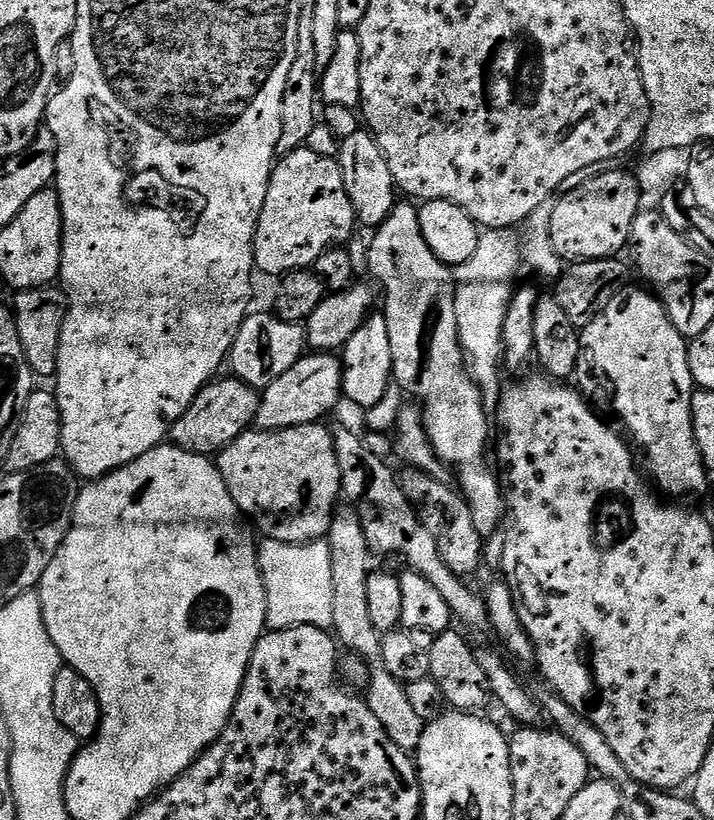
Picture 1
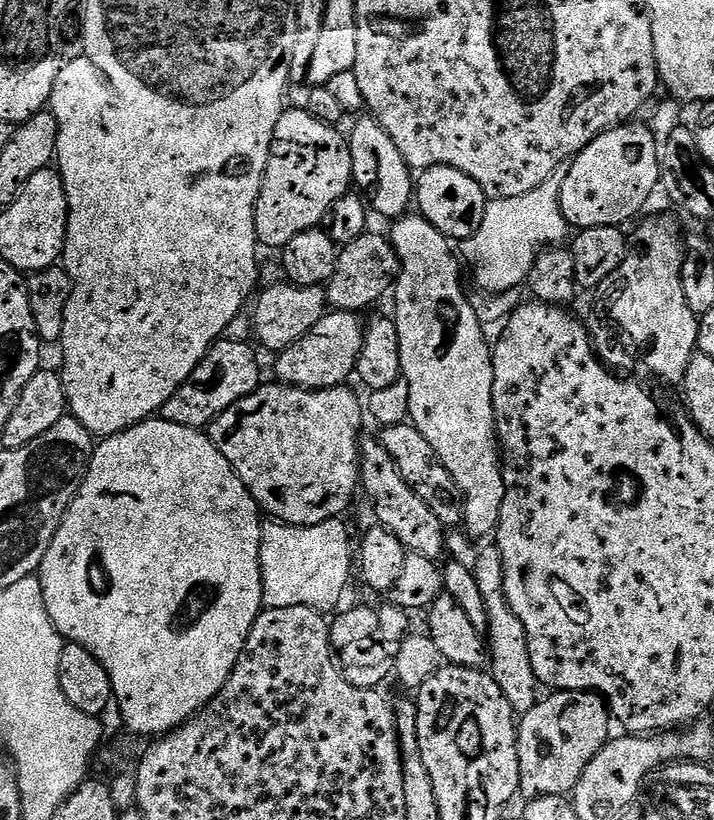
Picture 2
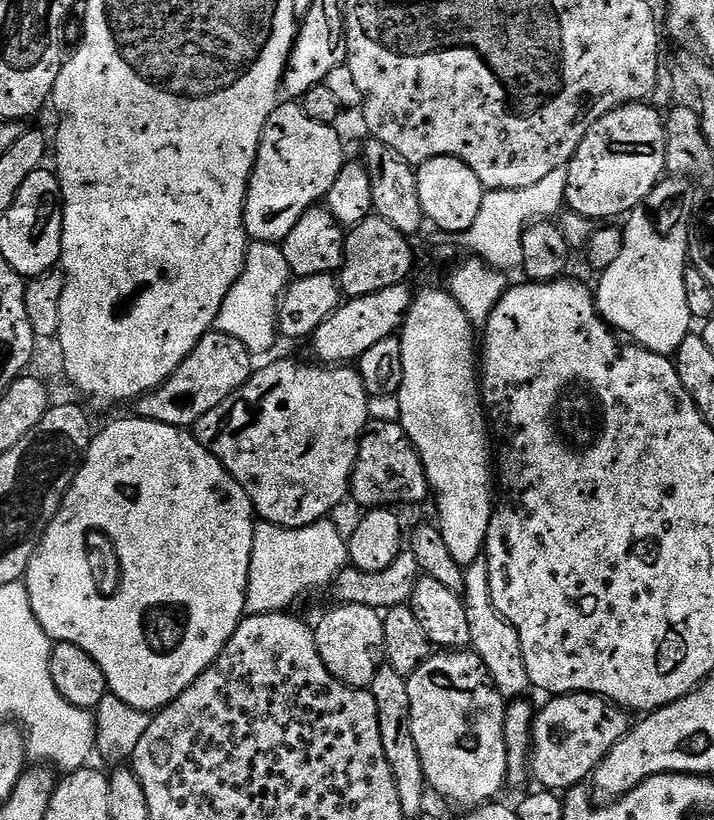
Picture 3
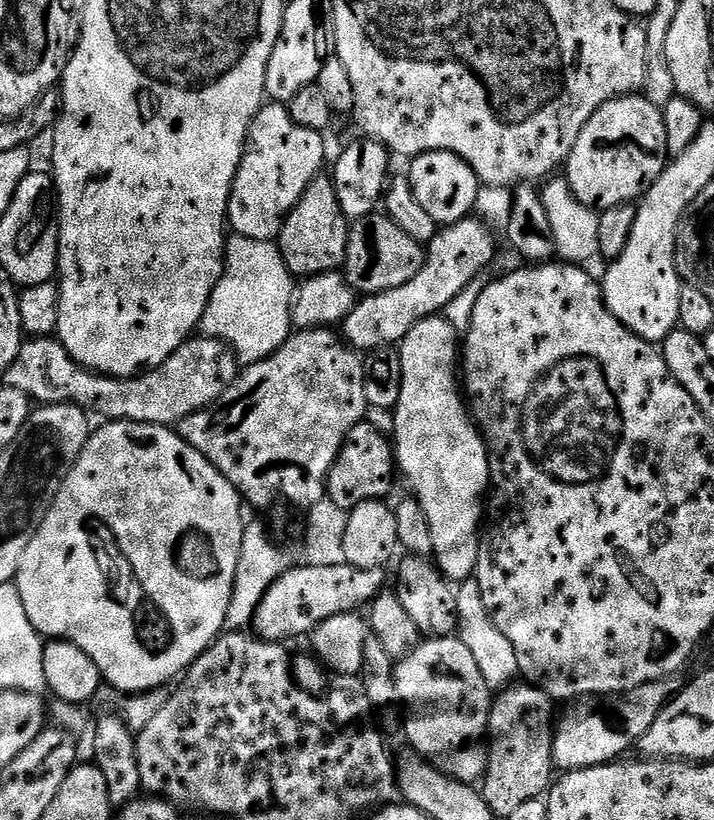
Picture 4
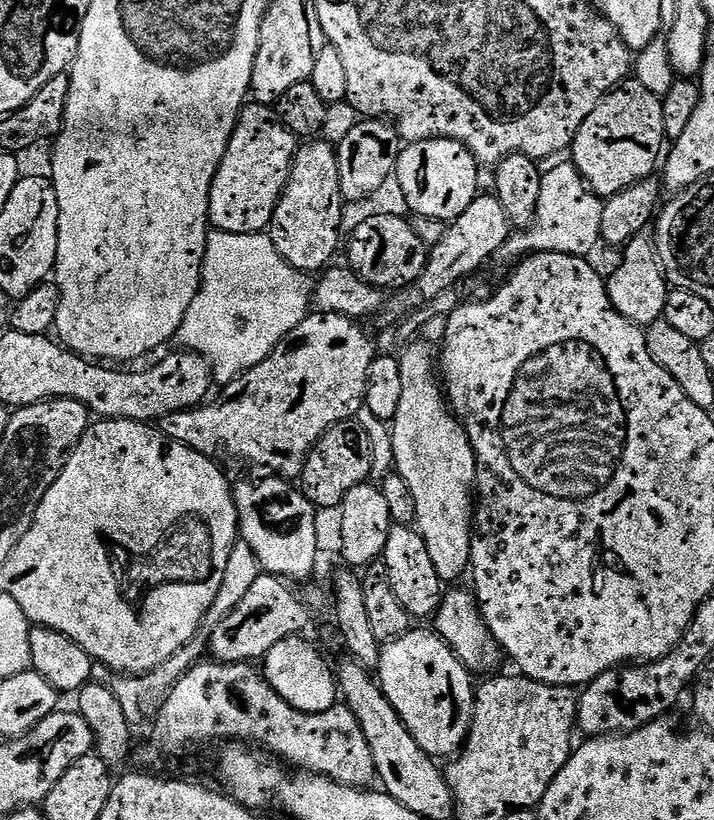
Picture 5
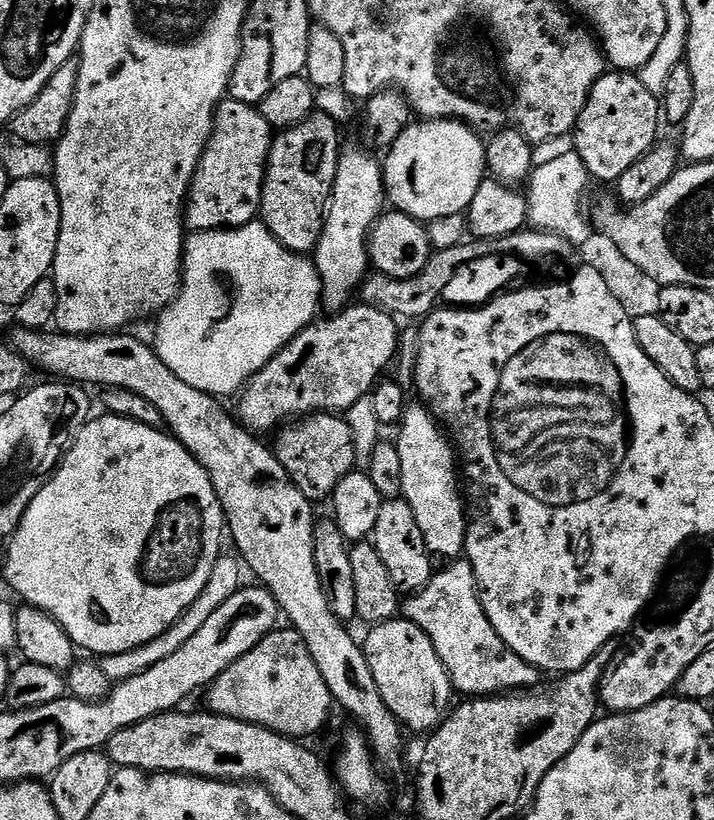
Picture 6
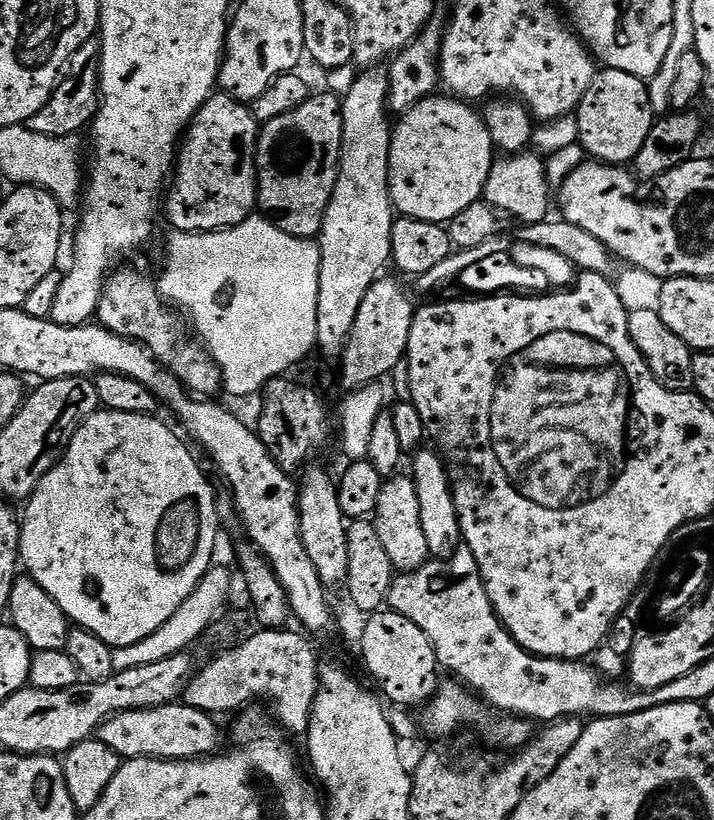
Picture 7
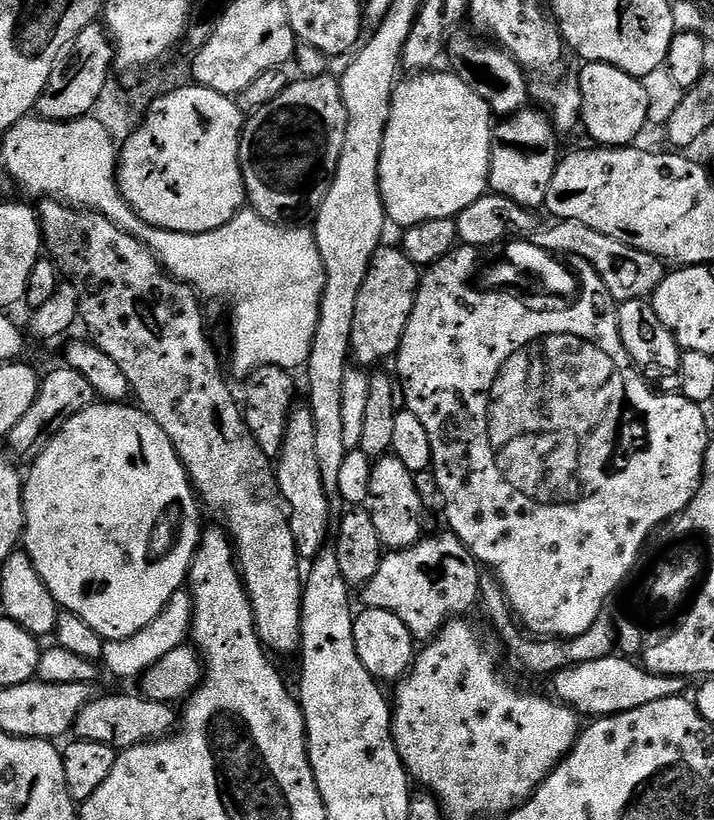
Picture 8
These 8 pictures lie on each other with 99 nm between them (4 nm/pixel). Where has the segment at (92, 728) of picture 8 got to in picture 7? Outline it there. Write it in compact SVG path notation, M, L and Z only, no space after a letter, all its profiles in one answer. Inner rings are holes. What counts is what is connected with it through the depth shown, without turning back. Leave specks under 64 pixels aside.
M173 702L157 708L120 712L100 725L98 739L124 760L199 760L221 747L220 732L212 720L215 719L207 712Z

